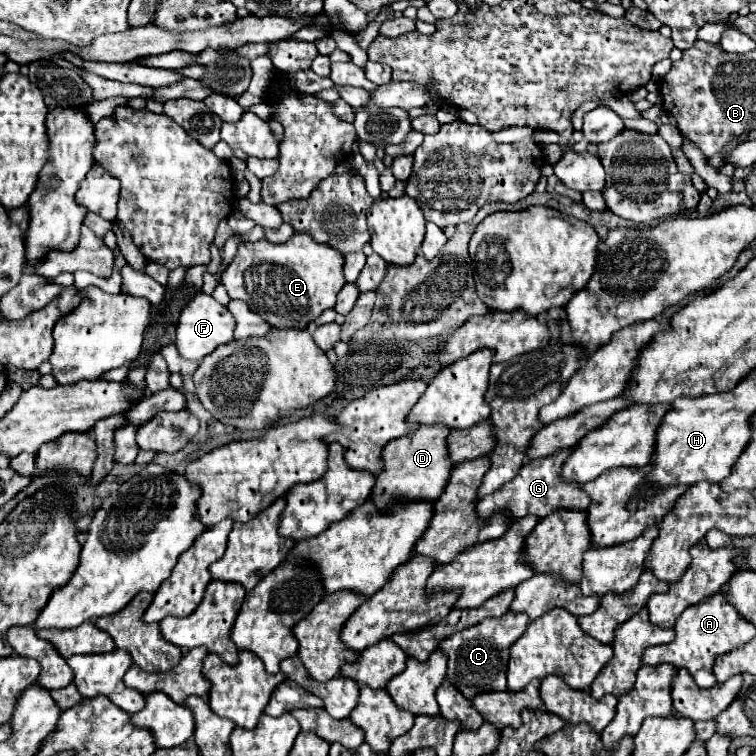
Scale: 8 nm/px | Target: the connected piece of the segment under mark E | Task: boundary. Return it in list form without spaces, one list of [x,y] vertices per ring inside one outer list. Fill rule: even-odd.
[[[295,233],[287,243],[281,243],[281,245],[275,245],[269,241],[241,243],[237,249],[237,255],[229,263],[227,271],[223,273],[221,283],[225,285],[231,299],[245,301],[249,309],[263,315],[271,327],[307,329],[307,325],[313,323],[325,309],[335,307],[335,297],[345,285],[341,269],[343,269],[343,255],[339,251],[333,251],[333,247],[325,243],[317,243],[313,237],[305,233]]]

